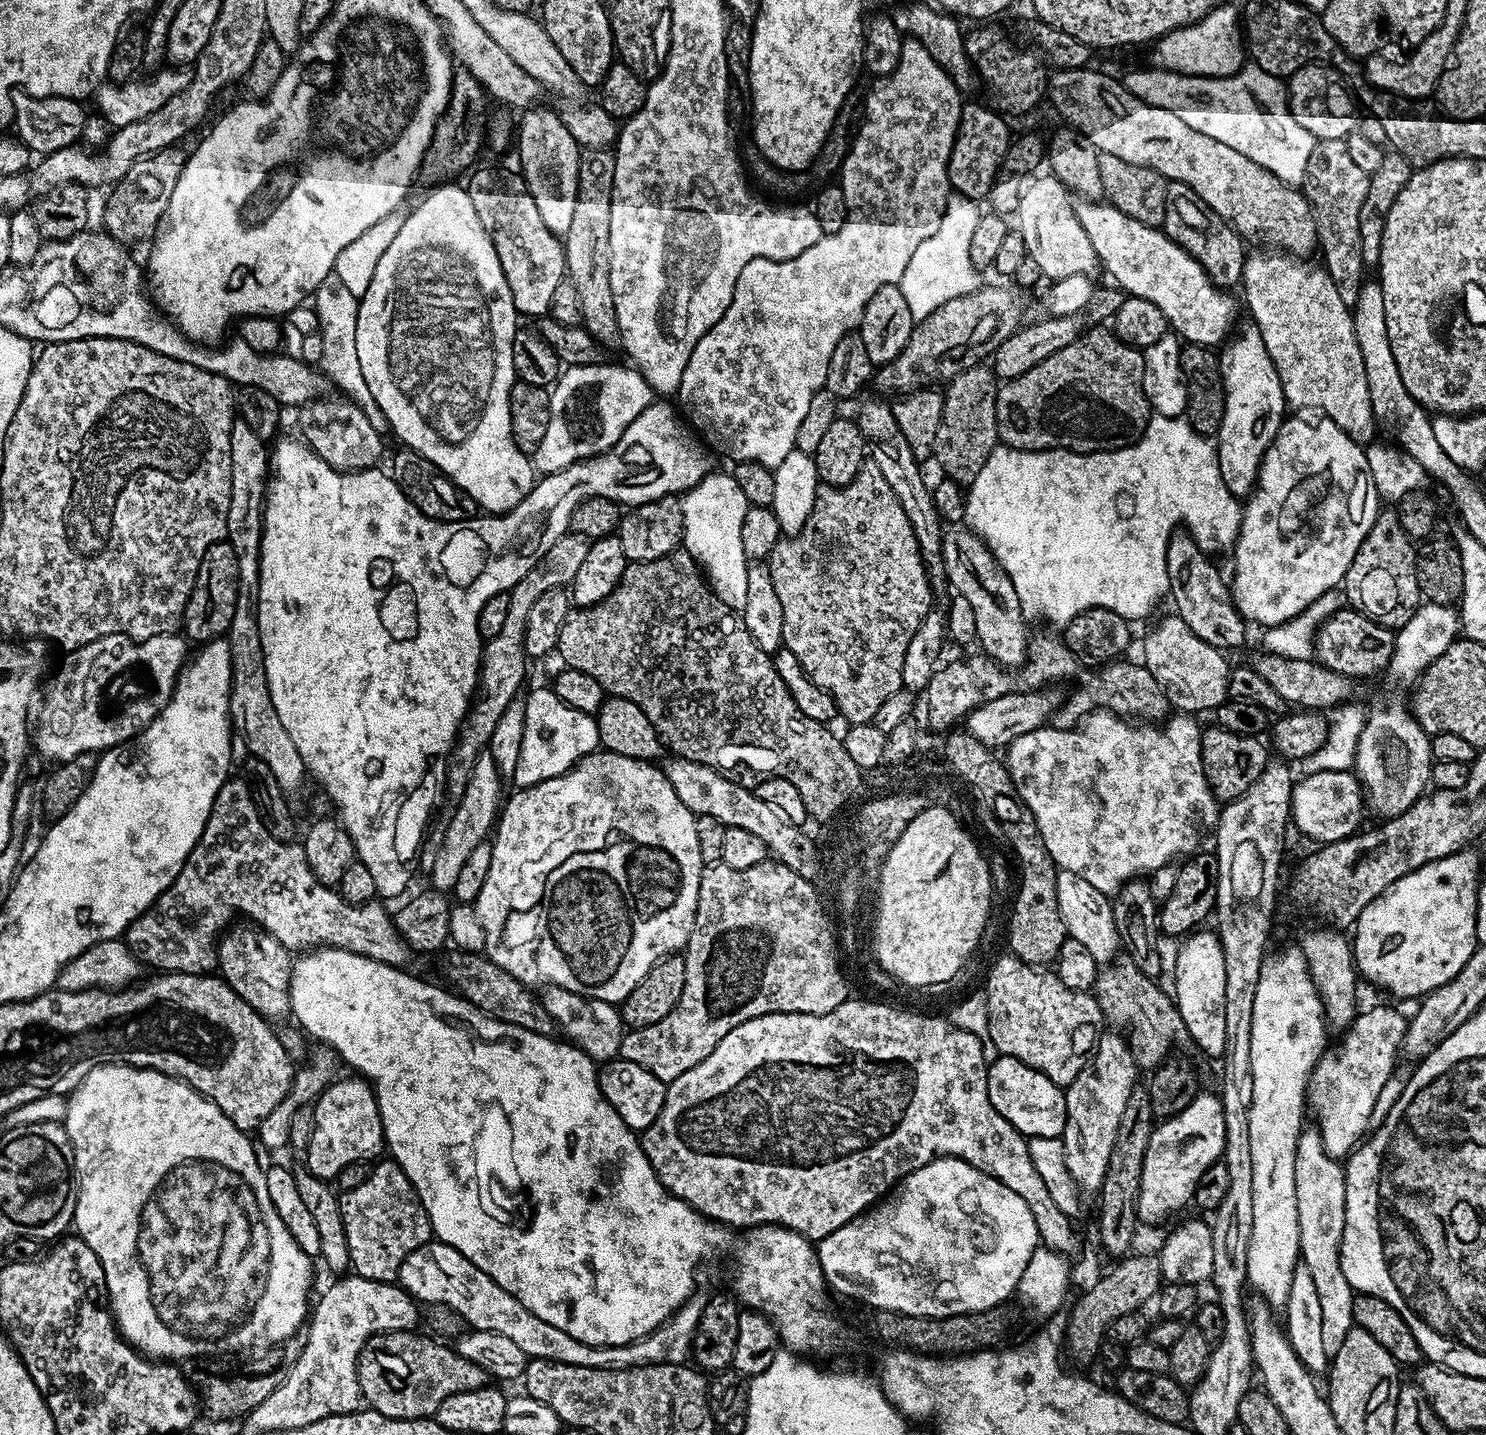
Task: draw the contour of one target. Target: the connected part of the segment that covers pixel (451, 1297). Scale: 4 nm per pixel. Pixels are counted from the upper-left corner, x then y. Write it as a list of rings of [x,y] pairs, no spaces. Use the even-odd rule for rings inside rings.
[[[429,1242],[414,1250],[414,1254],[402,1262],[398,1280],[404,1291],[409,1292],[417,1301],[425,1305],[445,1304],[458,1310],[458,1314],[462,1314],[465,1322],[475,1331],[514,1338],[514,1342],[518,1342],[520,1349],[530,1358],[591,1368],[633,1368],[643,1364],[685,1363],[693,1355],[698,1318],[704,1309],[704,1300],[694,1294],[649,1336],[644,1336],[633,1344],[619,1344],[617,1348],[596,1348],[593,1344],[583,1344],[570,1338],[566,1330],[558,1330],[558,1326],[550,1326],[550,1322],[542,1322],[538,1314],[530,1314],[530,1310],[526,1310],[526,1306],[522,1306],[516,1296],[506,1294],[498,1282],[478,1270],[474,1262],[470,1262],[449,1244]]]

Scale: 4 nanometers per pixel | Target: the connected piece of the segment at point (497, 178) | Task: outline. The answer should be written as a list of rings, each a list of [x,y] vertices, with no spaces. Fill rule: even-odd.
[[[479,168],[467,177],[466,187],[478,222],[482,222],[490,242],[494,242],[502,274],[506,274],[509,297],[521,317],[547,317],[552,310],[554,290],[558,282],[566,279],[564,245],[542,222],[532,195],[519,175],[503,176],[488,168]]]

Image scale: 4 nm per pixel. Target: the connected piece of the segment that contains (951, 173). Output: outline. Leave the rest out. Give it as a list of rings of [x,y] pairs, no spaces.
[[[965,103],[961,107],[960,125],[948,163],[948,182],[951,191],[977,202],[983,201],[983,196],[985,199],[991,193],[992,184],[996,180],[1000,164],[1004,161],[1004,155],[1008,153],[1010,143],[1009,121],[1001,113],[981,104]]]

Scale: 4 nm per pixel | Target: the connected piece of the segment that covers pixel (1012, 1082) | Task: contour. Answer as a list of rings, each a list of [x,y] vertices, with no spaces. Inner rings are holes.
[[[1002,1055],[995,1059],[988,1064],[988,1093],[994,1110],[998,1110],[998,1114],[1002,1114],[1002,1118],[1006,1118],[1006,1122],[1015,1126],[1025,1138],[1061,1137],[1068,1120],[1065,1089],[1021,1060]]]

